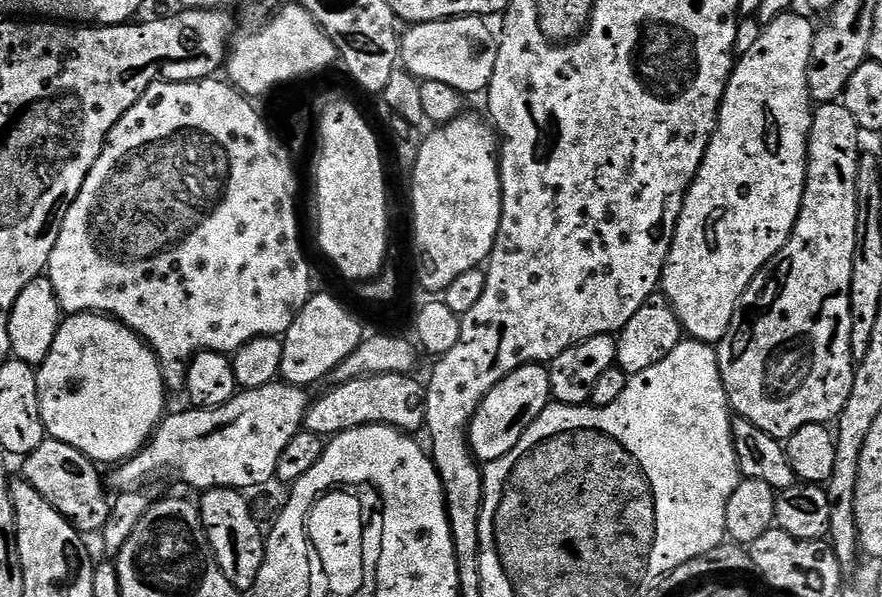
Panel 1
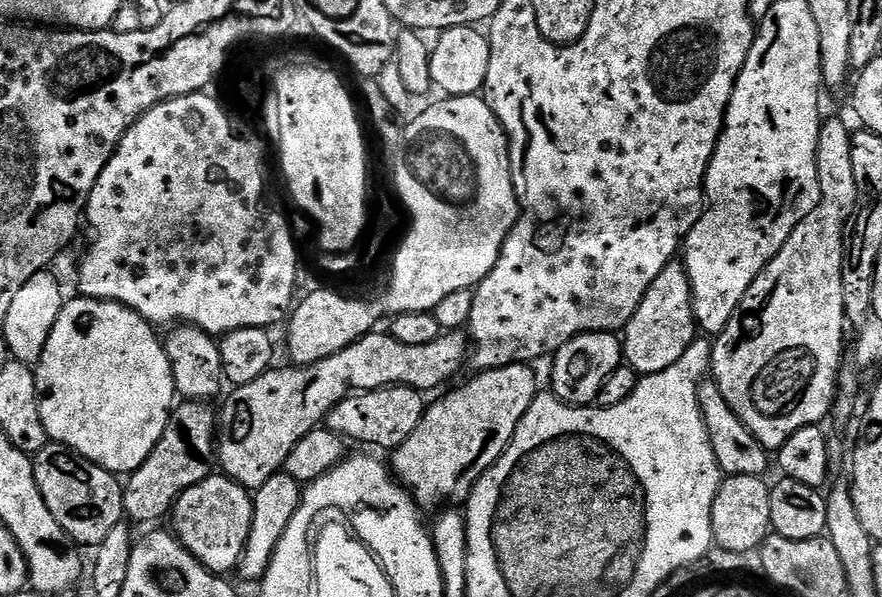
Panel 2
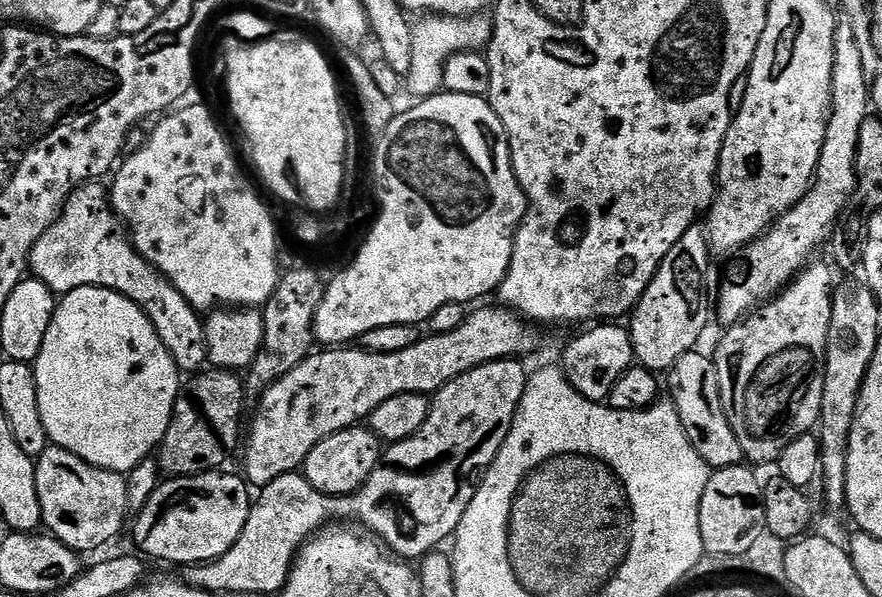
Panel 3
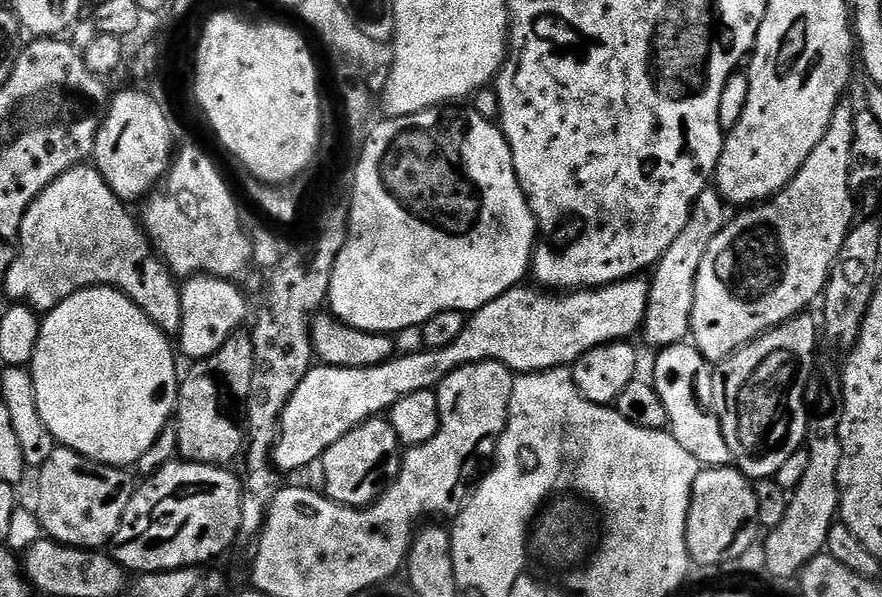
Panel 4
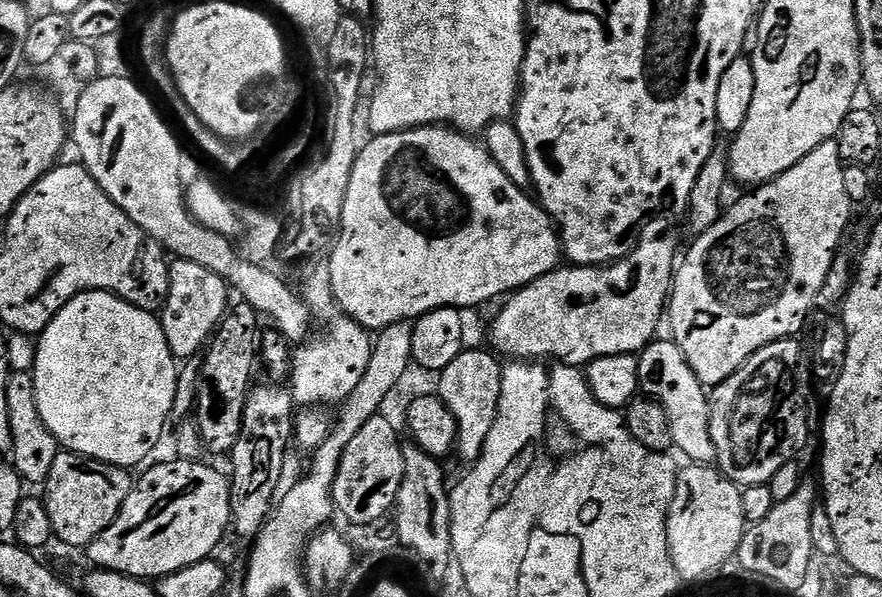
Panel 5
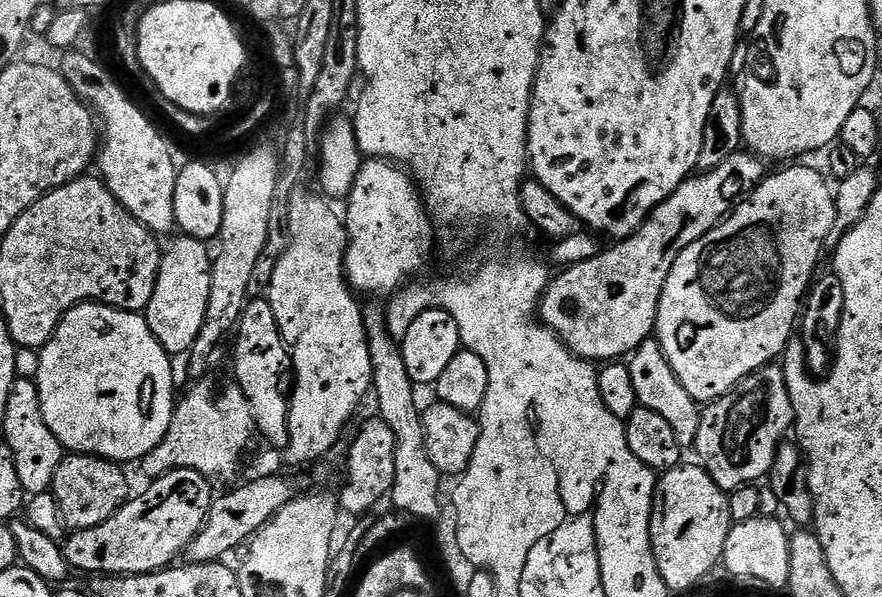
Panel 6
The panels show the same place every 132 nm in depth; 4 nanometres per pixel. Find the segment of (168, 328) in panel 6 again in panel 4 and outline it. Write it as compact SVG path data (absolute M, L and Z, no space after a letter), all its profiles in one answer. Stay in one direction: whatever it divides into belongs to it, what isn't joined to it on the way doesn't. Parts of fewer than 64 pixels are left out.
M193 276L183 281L182 326L178 333L179 351L189 356L189 361L205 360L210 354L220 352L231 336L241 331L240 323L248 316L248 300L236 289L237 285L218 276Z

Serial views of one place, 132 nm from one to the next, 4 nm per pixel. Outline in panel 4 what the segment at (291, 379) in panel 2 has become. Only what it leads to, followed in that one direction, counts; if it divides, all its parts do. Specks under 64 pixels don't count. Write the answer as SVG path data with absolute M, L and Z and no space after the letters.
M644 278L619 280L616 284L608 284L604 288L585 288L572 290L567 294L557 294L552 290L537 290L535 287L517 286L506 294L494 298L486 306L471 313L464 321L462 334L450 342L445 348L419 350L409 356L403 354L379 364L373 368L339 368L329 364L314 366L298 382L298 390L286 402L286 410L280 419L280 435L276 438L276 447L272 450L273 461L281 473L296 472L307 464L321 459L338 438L350 434L360 424L387 413L388 409L398 402L398 398L406 398L406 394L414 394L414 390L435 389L450 373L467 364L493 360L503 362L513 373L547 372L560 370L576 363L582 354L594 350L603 344L614 344L627 341L632 335L639 333L644 327L644 315L648 305L649 281Z

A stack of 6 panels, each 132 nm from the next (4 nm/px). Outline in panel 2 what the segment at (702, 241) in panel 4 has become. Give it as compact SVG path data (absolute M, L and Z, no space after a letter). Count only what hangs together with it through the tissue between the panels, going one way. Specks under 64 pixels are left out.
M680 262L667 264L646 290L638 310L634 310L634 318L630 318L622 330L624 360L640 376L658 374L666 370L666 366L674 366L697 336L698 325L686 270Z

